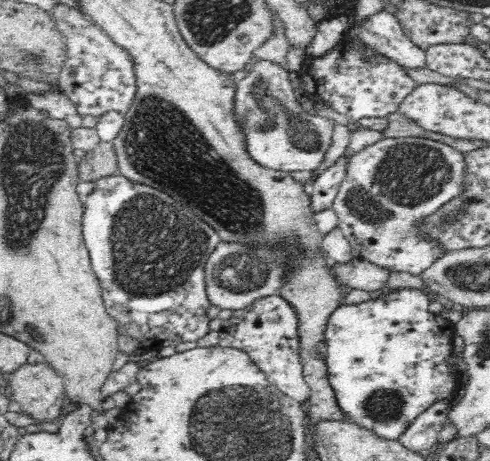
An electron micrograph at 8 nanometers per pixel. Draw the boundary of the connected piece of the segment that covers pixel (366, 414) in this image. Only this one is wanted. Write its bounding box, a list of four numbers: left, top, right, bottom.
[325,288,457,440]

